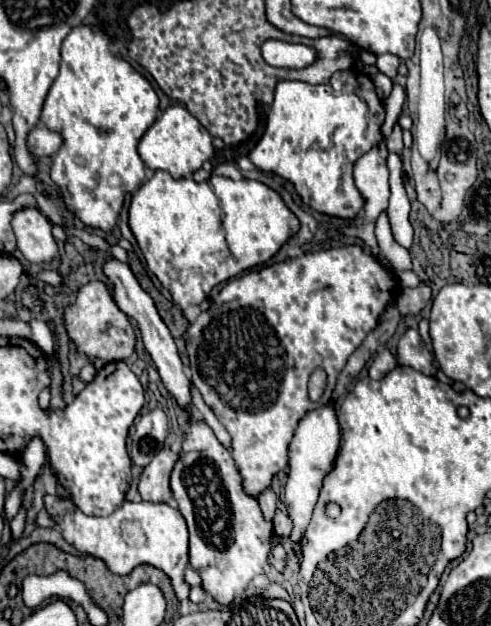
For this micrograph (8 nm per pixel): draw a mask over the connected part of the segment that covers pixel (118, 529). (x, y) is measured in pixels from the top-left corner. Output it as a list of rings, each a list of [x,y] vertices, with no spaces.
[[[46,495],[48,513],[62,527],[64,539],[78,551],[102,559],[112,573],[130,573],[138,565],[152,565],[162,569],[172,579],[172,587],[180,601],[188,599],[190,585],[184,581],[184,569],[188,563],[188,527],[178,509],[168,503],[132,503],[126,501],[108,517],[84,515],[80,509],[66,513],[66,499]]]

